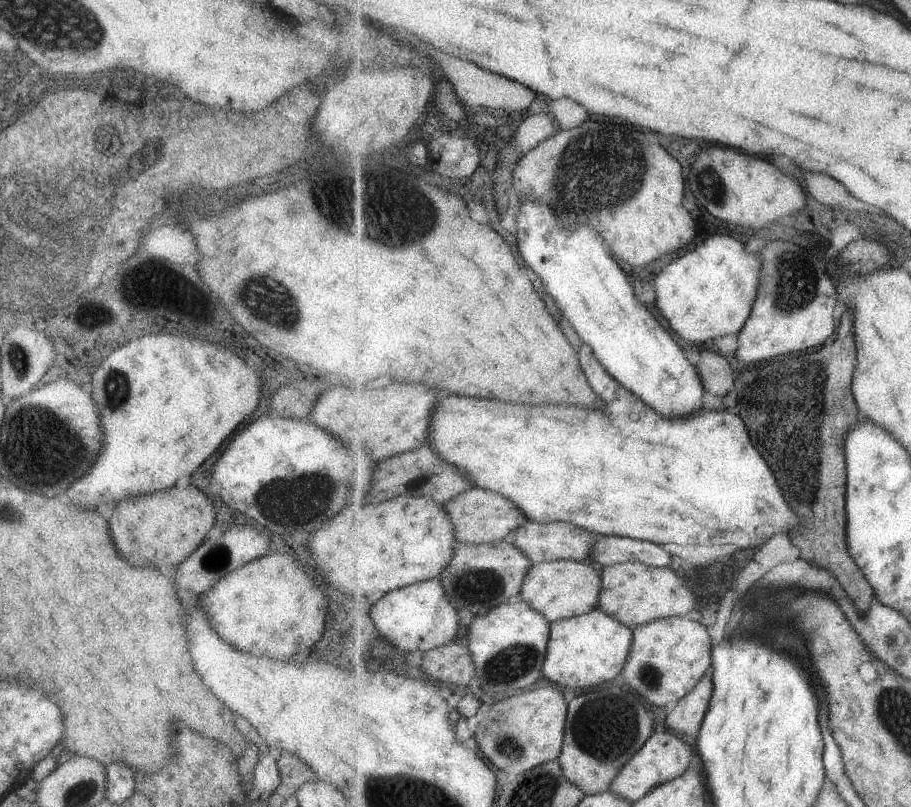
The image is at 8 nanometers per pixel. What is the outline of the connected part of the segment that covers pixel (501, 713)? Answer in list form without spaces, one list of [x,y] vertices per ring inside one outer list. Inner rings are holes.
[[[541,686],[524,693],[500,697],[483,717],[475,731],[479,752],[497,768],[513,774],[523,774],[561,756],[567,722],[567,700],[555,686]]]

